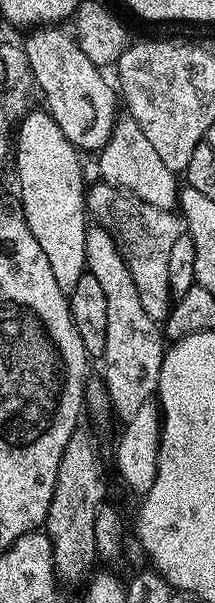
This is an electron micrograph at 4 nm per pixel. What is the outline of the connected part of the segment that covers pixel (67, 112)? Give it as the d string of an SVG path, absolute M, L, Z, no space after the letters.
M37 27L30 33L33 34L23 41L23 48L29 60L32 80L37 80L37 85L45 96L44 108L78 150L101 150L119 116L119 97L114 86L112 89L105 82L105 77L101 74L104 72L95 63L91 63L87 55L83 55L76 40L70 34L68 37L61 27Z

